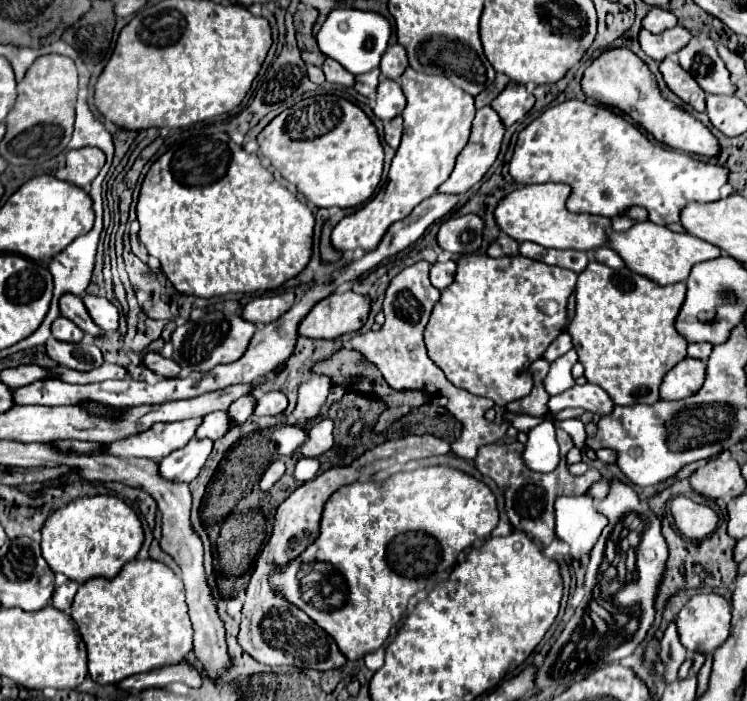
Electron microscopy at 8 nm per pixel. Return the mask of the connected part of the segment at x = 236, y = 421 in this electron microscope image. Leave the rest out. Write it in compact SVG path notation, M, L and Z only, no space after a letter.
M244 396L244 400L236 400L230 408L228 408L228 418L230 418L230 426L240 426L244 424L254 408L254 398L252 396Z

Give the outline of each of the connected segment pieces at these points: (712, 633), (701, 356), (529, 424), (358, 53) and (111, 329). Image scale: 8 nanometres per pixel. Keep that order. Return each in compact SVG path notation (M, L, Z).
M720 594L692 596L678 612L676 626L686 650L712 654L728 638L730 602Z
M688 344L688 358L696 358L696 360L706 362L710 352L712 352L710 344Z
M506 414L506 418L512 422L512 426L516 428L516 430L520 430L520 432L528 432L528 430L532 430L536 424L540 424L540 422L544 422L544 418L546 416L540 416L540 418L534 418L534 416L526 416L526 414L520 414L520 416L516 416L516 414Z
M336 8L330 12L320 32L316 34L318 48L324 56L340 62L350 74L366 74L380 66L382 54L386 52L390 40L390 24L384 16L376 12L362 12L352 8Z
M86 294L84 296L84 304L88 308L88 314L92 316L92 320L106 332L106 334L114 334L118 330L118 320L120 320L120 314L118 314L118 308L108 302L106 298L100 298L100 296L92 296L92 294Z

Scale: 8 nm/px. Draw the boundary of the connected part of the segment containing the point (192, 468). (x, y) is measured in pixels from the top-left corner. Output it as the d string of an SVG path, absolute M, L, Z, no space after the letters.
M192 438L184 448L172 452L160 462L160 476L170 482L190 484L206 464L212 452L212 440Z

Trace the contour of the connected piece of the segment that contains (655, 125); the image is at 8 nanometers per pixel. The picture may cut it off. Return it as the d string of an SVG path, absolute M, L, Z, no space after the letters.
M612 48L612 50L606 50L600 58L596 58L584 70L582 92L588 98L592 98L604 106L612 106L612 108L622 110L636 124L644 126L658 142L662 142L674 150L682 150L682 152L702 156L708 160L712 160L720 154L718 138L700 120L692 118L686 110L678 108L670 100L664 100L654 74L628 48Z

